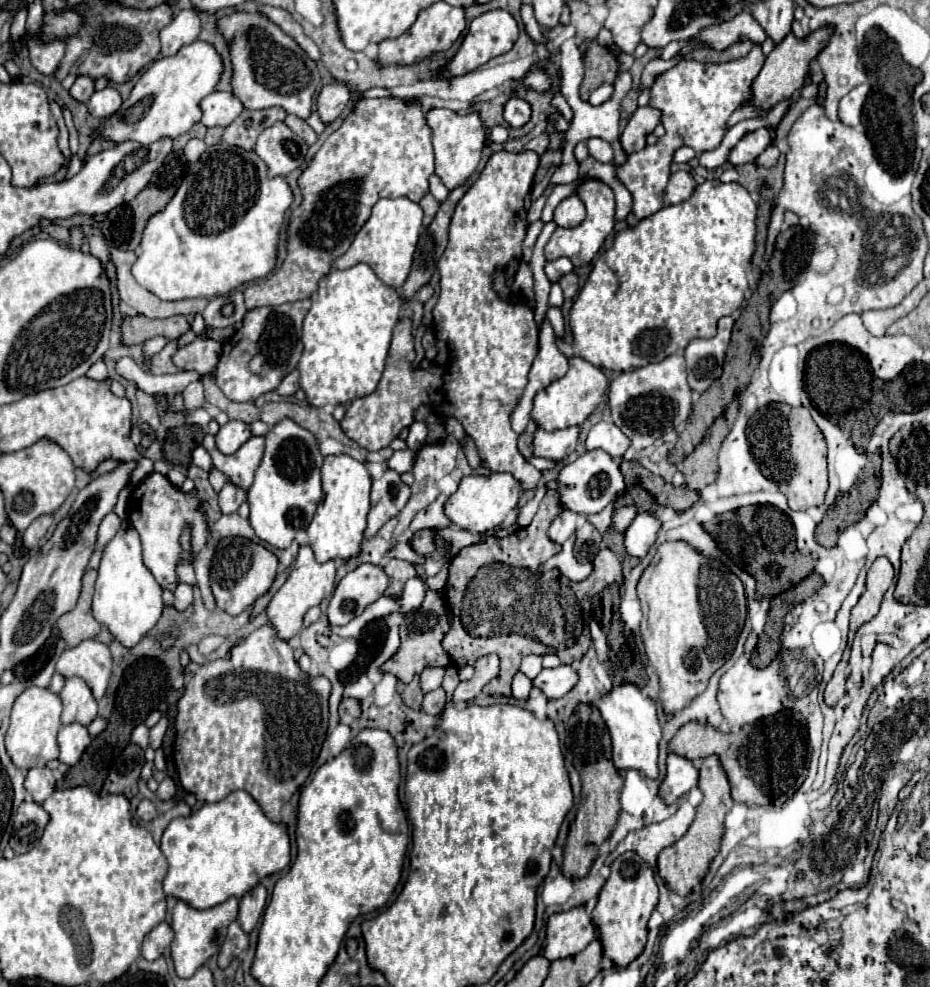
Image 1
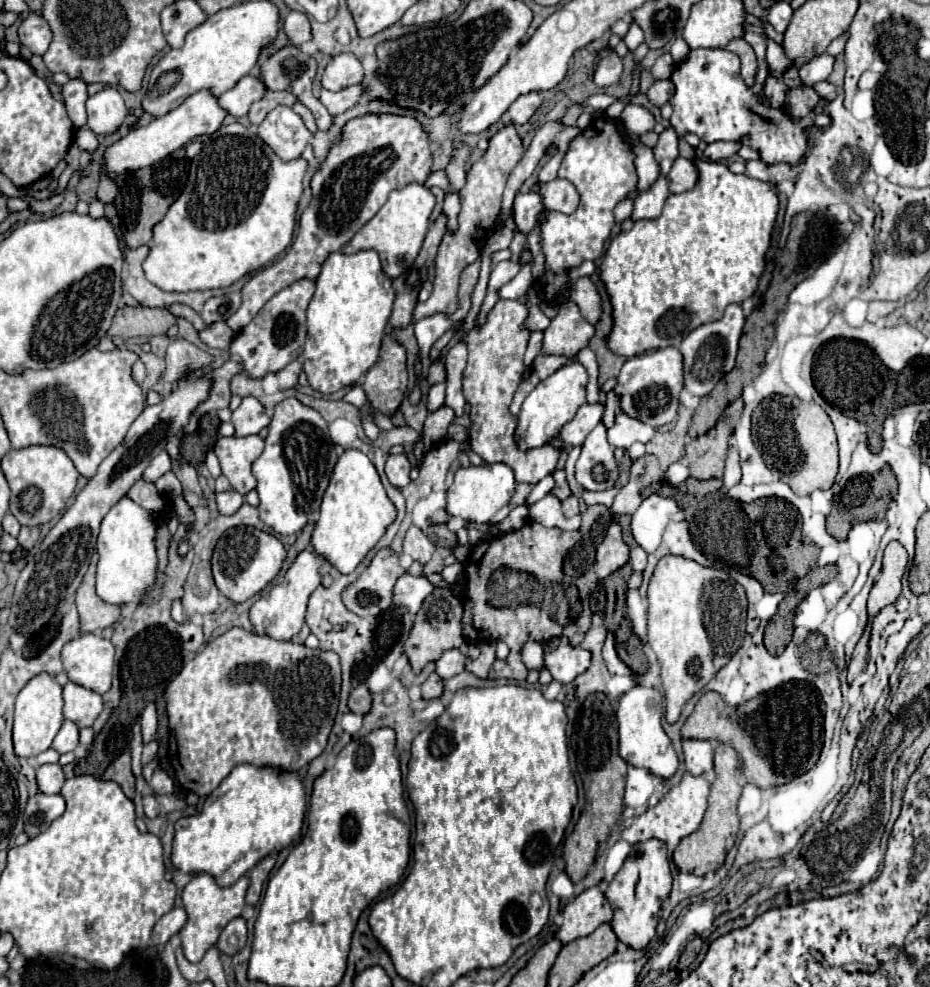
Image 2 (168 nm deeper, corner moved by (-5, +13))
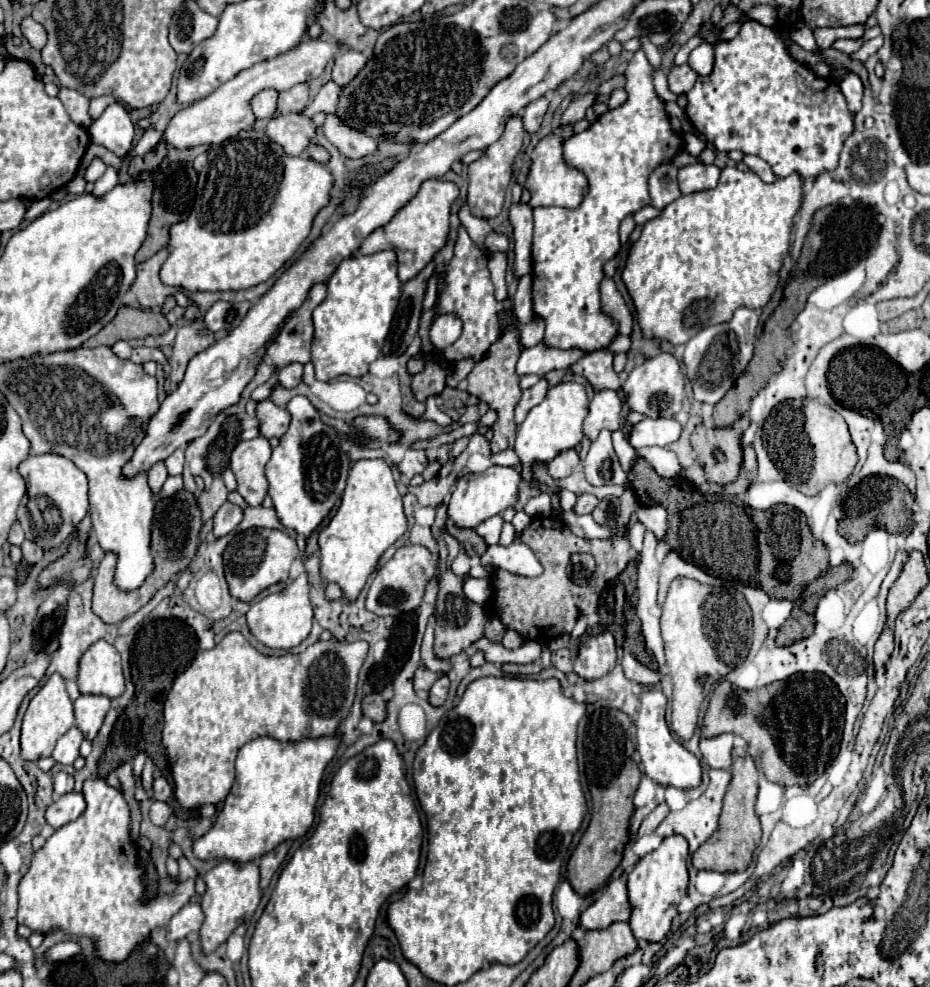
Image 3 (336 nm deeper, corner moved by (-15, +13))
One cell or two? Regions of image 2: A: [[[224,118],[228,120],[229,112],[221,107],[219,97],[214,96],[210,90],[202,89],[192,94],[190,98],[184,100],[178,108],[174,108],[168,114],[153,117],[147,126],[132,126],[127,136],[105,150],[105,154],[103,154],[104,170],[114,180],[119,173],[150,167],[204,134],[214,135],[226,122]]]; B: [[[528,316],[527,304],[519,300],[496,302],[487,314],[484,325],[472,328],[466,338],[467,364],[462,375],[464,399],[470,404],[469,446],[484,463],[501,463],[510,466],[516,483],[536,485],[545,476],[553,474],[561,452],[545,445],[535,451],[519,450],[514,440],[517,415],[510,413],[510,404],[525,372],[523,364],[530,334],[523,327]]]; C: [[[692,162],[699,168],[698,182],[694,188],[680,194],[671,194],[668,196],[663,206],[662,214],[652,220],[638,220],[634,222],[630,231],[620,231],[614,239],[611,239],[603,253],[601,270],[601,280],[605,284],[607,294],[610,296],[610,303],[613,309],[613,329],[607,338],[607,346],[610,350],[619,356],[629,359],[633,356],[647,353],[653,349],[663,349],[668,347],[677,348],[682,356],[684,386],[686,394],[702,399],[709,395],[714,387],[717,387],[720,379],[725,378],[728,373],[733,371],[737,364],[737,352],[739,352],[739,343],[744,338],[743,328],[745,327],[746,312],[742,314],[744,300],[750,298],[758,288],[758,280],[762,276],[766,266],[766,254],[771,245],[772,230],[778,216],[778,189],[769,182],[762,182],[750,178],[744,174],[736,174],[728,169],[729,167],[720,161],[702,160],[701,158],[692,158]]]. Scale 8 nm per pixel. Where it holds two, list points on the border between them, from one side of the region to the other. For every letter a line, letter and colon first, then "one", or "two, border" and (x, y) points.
A: one
B: one
C: two, border (743, 306), (731, 303), (718, 319), (702, 323), (692, 329), (678, 344), (678, 348)

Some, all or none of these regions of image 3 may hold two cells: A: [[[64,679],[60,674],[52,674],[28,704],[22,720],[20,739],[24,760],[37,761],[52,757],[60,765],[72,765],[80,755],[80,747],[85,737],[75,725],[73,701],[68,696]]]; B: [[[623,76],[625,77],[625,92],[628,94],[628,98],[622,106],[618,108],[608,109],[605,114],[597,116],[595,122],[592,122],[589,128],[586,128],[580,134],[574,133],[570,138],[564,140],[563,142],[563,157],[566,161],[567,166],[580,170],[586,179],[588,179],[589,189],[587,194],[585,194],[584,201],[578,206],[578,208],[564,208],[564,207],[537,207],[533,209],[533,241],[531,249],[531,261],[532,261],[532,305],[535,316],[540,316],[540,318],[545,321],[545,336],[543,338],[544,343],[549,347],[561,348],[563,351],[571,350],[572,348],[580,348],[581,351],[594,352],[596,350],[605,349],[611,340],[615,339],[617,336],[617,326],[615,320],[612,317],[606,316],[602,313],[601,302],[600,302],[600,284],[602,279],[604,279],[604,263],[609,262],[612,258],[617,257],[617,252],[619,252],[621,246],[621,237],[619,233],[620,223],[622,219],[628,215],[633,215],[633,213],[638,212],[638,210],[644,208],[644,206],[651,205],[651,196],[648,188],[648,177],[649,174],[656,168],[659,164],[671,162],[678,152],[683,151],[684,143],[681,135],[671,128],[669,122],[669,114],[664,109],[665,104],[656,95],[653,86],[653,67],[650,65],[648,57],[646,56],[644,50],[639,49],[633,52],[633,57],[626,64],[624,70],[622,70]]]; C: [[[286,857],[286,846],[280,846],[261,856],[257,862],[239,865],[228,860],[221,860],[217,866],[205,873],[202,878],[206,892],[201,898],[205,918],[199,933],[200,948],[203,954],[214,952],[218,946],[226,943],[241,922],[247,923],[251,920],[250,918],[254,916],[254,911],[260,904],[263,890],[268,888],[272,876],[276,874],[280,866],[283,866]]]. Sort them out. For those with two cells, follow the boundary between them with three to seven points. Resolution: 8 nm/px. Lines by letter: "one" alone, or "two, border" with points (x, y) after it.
A: two, border (75, 725), (72, 725), (57, 740), (51, 751), (51, 756)
B: one
C: two, border (256, 862), (259, 870), (258, 885), (262, 890)

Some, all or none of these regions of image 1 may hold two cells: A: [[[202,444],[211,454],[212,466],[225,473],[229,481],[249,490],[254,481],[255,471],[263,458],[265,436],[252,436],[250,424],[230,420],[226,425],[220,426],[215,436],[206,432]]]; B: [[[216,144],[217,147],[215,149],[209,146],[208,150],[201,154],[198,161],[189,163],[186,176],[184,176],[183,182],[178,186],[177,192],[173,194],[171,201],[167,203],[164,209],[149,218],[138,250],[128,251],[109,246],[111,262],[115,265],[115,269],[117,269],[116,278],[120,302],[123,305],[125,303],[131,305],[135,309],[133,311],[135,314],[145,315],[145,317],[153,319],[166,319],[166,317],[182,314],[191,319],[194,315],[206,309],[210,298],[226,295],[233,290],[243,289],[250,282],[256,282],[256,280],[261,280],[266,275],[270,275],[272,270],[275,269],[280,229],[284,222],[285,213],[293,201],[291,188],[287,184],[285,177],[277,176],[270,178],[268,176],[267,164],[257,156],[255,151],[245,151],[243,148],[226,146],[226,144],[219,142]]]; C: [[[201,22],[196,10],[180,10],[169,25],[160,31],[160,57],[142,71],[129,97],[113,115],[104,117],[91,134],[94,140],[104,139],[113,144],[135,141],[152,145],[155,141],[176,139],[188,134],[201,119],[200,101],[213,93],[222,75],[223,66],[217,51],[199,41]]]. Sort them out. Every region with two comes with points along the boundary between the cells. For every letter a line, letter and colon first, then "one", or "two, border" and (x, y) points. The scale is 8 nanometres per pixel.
A: two, border (214, 436), (215, 447), (224, 454), (231, 454), (252, 436)
B: two, border (135, 251), (136, 258), (131, 266), (131, 273), (144, 288), (163, 300), (209, 298)
C: two, border (197, 40), (193, 40), (183, 46), (175, 54), (160, 57)

